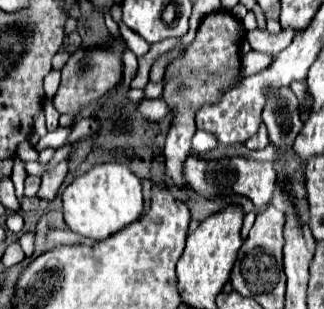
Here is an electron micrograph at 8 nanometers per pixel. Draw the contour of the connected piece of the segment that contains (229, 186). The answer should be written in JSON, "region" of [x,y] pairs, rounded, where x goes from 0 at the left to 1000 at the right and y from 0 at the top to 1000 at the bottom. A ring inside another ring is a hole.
{"region":[[[583,508],[565,528],[565,573],[577,579],[577,592],[602,618],[614,618],[639,644],[657,644],[664,631],[738,625],[738,631],[769,638],[799,683],[830,663],[830,650],[836,650],[836,638],[855,612],[855,560],[843,547],[843,528],[781,521],[781,515],[762,515],[762,508],[688,508],[688,515],[670,515],[670,521],[633,521],[633,515]]]}

